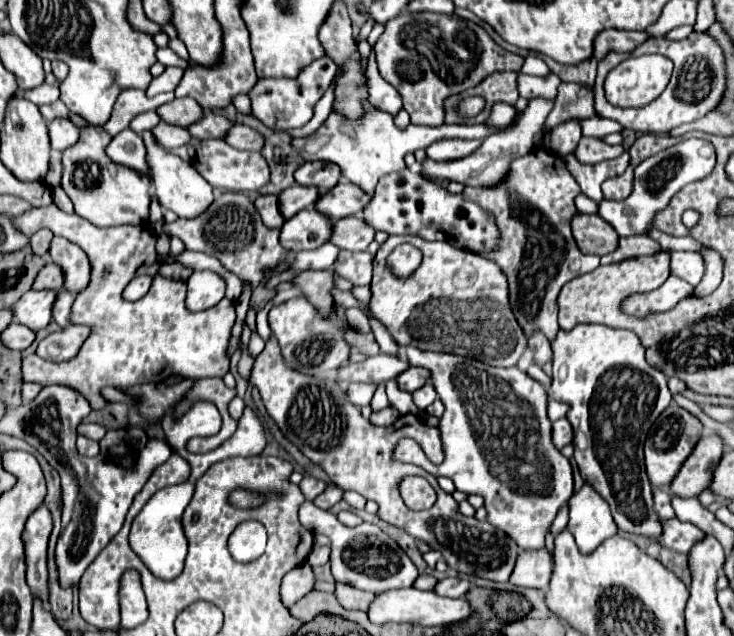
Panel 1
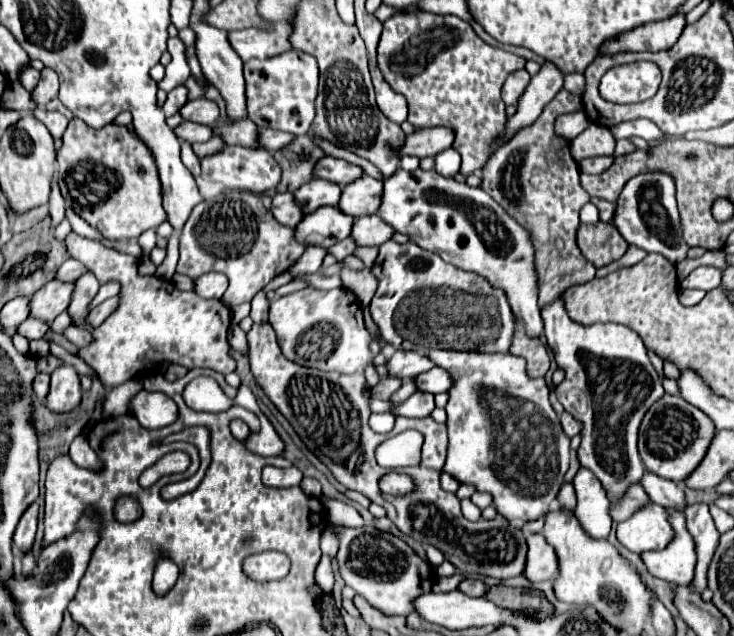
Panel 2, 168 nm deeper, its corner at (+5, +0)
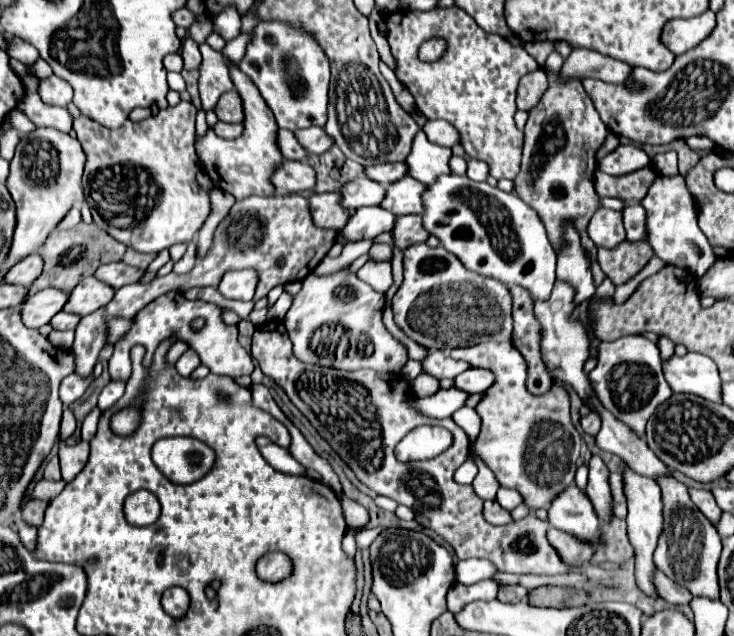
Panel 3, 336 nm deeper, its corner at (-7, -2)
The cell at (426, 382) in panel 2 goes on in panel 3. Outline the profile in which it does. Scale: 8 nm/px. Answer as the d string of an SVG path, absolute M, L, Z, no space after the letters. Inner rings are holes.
M470 368L454 378L454 384L460 390L466 390L468 394L484 392L484 390L488 390L488 386L492 386L492 382L494 382L494 374L484 368Z

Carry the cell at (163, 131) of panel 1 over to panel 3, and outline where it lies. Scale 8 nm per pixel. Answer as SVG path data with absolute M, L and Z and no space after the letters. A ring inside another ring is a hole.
M216 122L212 128L214 128L214 130L216 130L216 134L218 134L218 136L222 136L222 138L238 138L238 136L242 134L242 130L244 130L244 124Z

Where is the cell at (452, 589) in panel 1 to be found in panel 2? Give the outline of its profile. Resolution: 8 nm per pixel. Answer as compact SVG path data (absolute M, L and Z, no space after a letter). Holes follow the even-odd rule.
M468 576L466 580L462 580L462 582L458 584L458 590L464 592L464 594L468 594L468 596L484 596L486 586L484 586L484 582L482 582L480 578Z

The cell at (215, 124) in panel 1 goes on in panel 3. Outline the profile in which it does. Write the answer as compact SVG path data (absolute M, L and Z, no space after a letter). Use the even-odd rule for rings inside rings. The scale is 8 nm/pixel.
M280 130L278 132L278 146L280 146L280 150L282 150L286 160L300 160L300 162L304 162L308 158L308 152L300 146L300 142L294 136L292 130Z

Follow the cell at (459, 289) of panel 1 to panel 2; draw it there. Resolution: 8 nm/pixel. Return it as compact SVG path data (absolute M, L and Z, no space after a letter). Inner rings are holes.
M388 240L386 244L380 246L372 272L378 280L378 290L370 302L370 314L378 324L382 338L390 346L398 350L414 350L420 354L428 354L434 348L486 352L486 354L492 352L506 354L510 350L514 328L516 328L514 314L506 300L506 292L488 284L484 276L460 270L440 260L440 256L422 250L412 242L398 244L394 240Z

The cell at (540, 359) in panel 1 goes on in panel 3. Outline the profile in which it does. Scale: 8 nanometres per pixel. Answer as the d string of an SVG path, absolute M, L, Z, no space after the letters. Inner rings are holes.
M440 176L428 190L424 192L424 226L430 234L440 238L442 246L456 254L460 262L482 276L496 278L500 282L508 284L518 284L530 290L534 300L546 300L550 296L550 290L556 280L556 254L554 248L546 236L546 228L542 220L538 218L536 210L532 210L518 194L502 192L500 188L494 188L486 182L472 182L468 176ZM512 266L512 278L498 278L502 272Z

